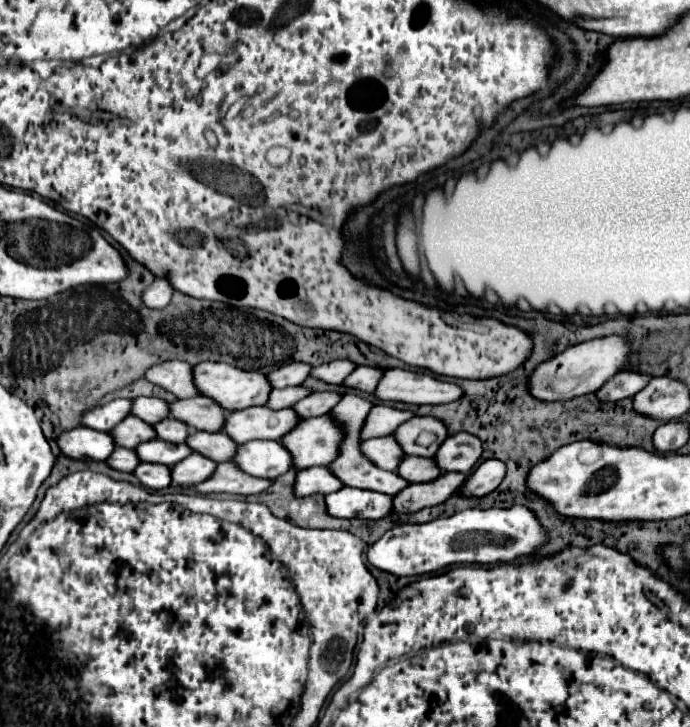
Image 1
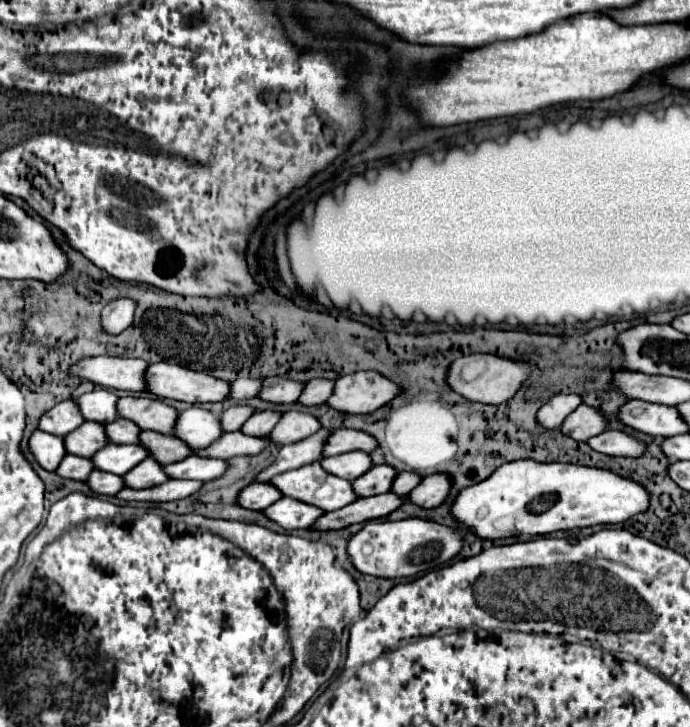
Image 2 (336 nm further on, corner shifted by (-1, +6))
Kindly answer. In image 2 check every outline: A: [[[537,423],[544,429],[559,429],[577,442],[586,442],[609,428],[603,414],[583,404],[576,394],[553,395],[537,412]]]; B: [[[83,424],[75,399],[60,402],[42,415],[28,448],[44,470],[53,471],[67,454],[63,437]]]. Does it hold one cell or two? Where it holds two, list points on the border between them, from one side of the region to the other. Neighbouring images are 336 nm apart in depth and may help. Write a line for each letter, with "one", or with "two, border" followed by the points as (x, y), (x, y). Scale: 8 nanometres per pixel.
A: two, border (582, 404), (580, 403), (562, 419), (559, 428)
B: two, border (37, 429), (50, 433), (62, 437)

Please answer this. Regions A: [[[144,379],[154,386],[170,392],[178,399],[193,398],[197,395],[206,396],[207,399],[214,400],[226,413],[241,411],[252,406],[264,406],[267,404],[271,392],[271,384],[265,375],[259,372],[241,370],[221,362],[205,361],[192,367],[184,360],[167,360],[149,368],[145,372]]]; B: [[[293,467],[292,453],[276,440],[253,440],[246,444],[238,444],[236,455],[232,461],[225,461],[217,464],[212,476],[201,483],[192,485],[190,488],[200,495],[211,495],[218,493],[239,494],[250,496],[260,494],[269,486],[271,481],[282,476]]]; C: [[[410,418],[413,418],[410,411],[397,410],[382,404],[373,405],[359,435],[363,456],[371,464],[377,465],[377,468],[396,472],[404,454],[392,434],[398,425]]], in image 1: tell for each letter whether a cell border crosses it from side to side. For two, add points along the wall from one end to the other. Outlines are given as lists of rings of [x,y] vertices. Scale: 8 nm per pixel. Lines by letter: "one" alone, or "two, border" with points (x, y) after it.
A: two, border (192, 367), (192, 382), (198, 394)
B: two, border (231, 463), (250, 475), (266, 478), (270, 481)
C: two, border (391, 435), (375, 436), (360, 441)

